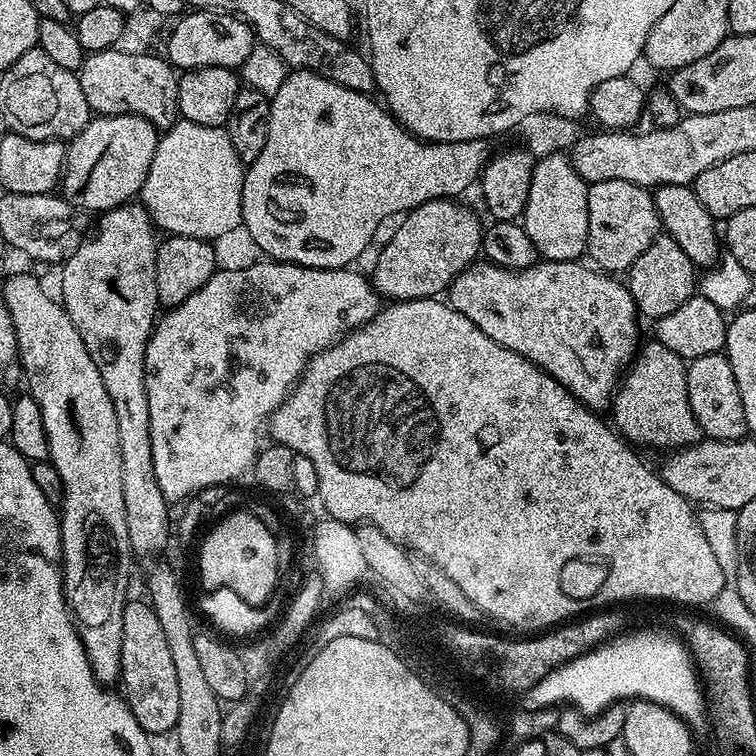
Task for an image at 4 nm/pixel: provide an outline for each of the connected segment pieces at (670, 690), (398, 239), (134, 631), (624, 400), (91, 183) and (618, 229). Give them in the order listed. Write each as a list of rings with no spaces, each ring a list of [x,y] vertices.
[[[640,630],[632,634],[620,634],[591,651],[572,659],[550,671],[534,686],[523,691],[519,697],[522,710],[555,707],[567,704],[575,707],[586,716],[595,716],[609,705],[627,700],[640,699],[652,701],[663,708],[670,709],[691,729],[695,737],[706,736],[712,732],[712,718],[709,701],[699,680],[693,659],[682,638],[673,631]]]
[[[452,198],[427,200],[403,217],[394,238],[390,239],[378,254],[378,264],[370,275],[373,288],[385,301],[427,300],[439,297],[452,287],[458,273],[472,267],[482,252],[482,223],[480,224],[479,218],[466,205],[460,203],[464,202],[457,202]]]
[[[144,598],[128,600],[122,610],[122,658],[118,684],[144,732],[151,734],[175,729],[178,722],[178,670],[174,670],[162,622],[158,622],[158,614]]]
[[[655,338],[649,339],[649,344],[645,348],[643,345],[637,351],[634,360],[635,363],[625,371],[610,405],[610,413],[612,412],[610,420],[616,431],[633,446],[645,444],[648,448],[675,450],[697,443],[702,433],[694,418],[694,410],[690,410],[690,398],[686,390],[686,378],[688,377],[686,361],[678,354],[674,354],[674,350],[666,350],[666,346],[659,344]]]
[[[128,112],[117,116],[93,115],[88,125],[67,141],[62,173],[64,199],[77,209],[89,208],[90,211],[96,212],[95,214],[103,214],[110,208],[116,208],[119,204],[139,197],[146,182],[146,174],[150,174],[150,162],[154,162],[154,150],[158,146],[160,137],[161,133],[158,129],[142,116],[132,116]]]
[[[607,180],[597,184],[588,185],[588,247],[587,255],[592,255],[591,263],[597,269],[608,274],[627,273],[628,267],[638,259],[638,254],[654,242],[654,238],[661,235],[660,215],[652,201],[652,192],[649,189],[638,186],[634,182],[622,182],[621,180]]]

